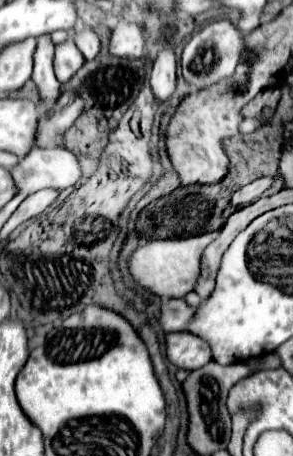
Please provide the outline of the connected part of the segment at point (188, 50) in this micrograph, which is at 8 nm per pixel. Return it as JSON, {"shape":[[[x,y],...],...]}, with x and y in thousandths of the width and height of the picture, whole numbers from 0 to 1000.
{"shape":[[[782,42],[727,46],[700,55],[679,72],[666,72],[652,90],[625,103],[625,121],[618,121],[625,169],[659,195],[672,200],[706,195],[747,182],[761,169],[788,169],[802,160],[802,147],[816,143],[829,112],[836,112],[836,72],[823,72],[809,55],[788,50]]]}

